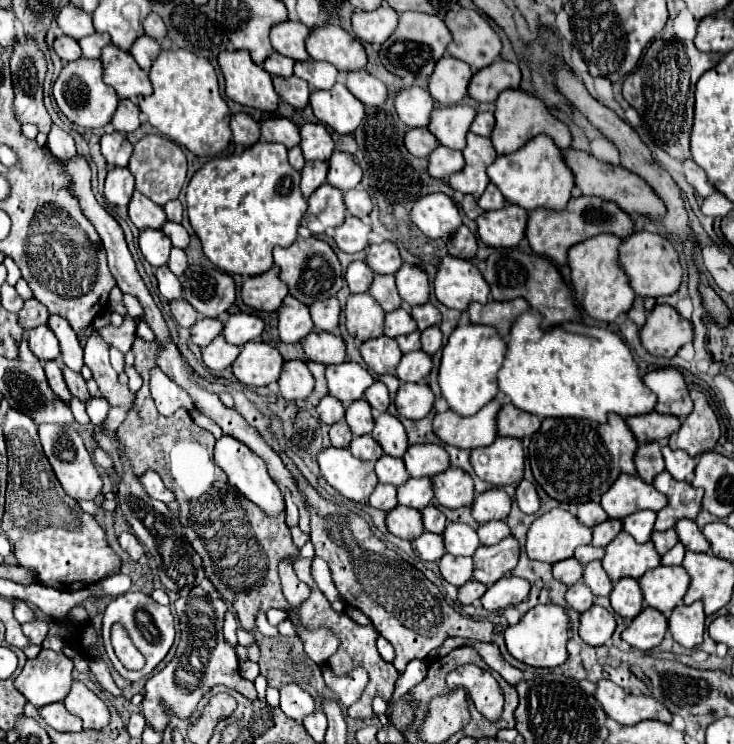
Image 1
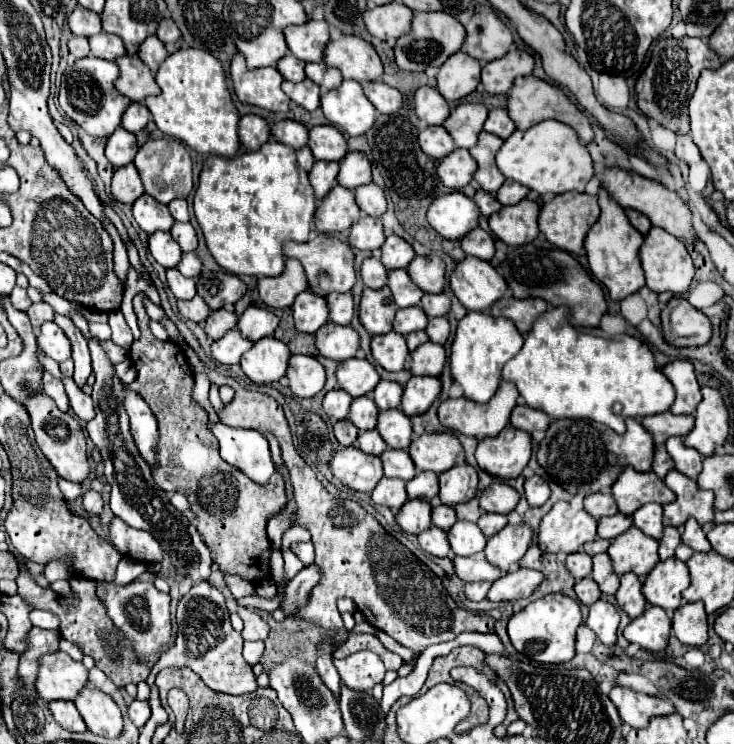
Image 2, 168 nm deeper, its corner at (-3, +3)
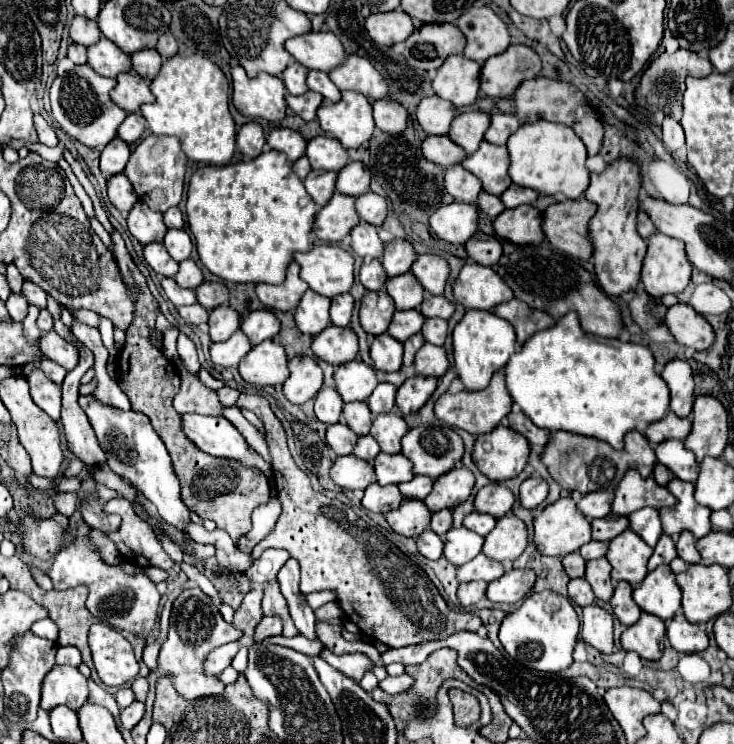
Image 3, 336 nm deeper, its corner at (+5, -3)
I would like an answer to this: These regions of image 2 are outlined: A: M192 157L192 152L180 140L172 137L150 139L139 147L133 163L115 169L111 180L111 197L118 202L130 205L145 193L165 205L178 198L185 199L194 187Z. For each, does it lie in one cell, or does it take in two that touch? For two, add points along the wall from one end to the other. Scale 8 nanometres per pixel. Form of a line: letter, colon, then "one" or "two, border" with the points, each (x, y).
A: two, border (133, 163), (139, 178), (145, 192)

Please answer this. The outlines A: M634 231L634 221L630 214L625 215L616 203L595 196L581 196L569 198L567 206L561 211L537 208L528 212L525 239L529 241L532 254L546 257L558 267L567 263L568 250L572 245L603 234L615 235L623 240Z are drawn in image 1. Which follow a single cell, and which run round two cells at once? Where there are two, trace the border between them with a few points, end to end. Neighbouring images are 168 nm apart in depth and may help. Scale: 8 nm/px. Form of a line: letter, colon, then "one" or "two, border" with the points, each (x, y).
A: one

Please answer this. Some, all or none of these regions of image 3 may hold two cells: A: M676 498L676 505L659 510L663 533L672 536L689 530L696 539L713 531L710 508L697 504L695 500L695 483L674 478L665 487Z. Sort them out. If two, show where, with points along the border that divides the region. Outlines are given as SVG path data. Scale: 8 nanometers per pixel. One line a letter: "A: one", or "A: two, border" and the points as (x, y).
A: one

